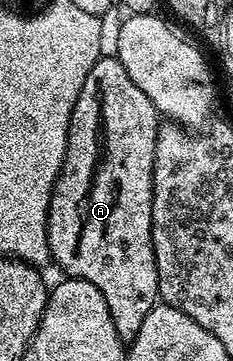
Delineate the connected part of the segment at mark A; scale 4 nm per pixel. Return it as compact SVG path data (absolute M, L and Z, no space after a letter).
M100 57L93 65L89 77L85 77L85 85L77 97L77 105L71 114L71 121L71 139L67 142L67 160L63 162L61 185L56 185L53 189L47 214L47 236L49 237L51 258L54 266L57 265L64 271L62 273L64 276L84 279L97 285L97 289L101 289L101 297L105 297L105 305L109 305L109 317L113 317L113 325L117 328L117 333L123 340L130 341L135 338L137 329L141 329L145 317L149 317L149 313L156 303L160 302L157 265L151 244L151 202L153 201L153 157L157 149L157 133L161 126L161 116L153 105L153 101L149 101L149 97L145 97L145 93L141 93L141 89L137 89L133 77L129 77L129 73L125 73L125 65L121 65L121 61L117 57Z

